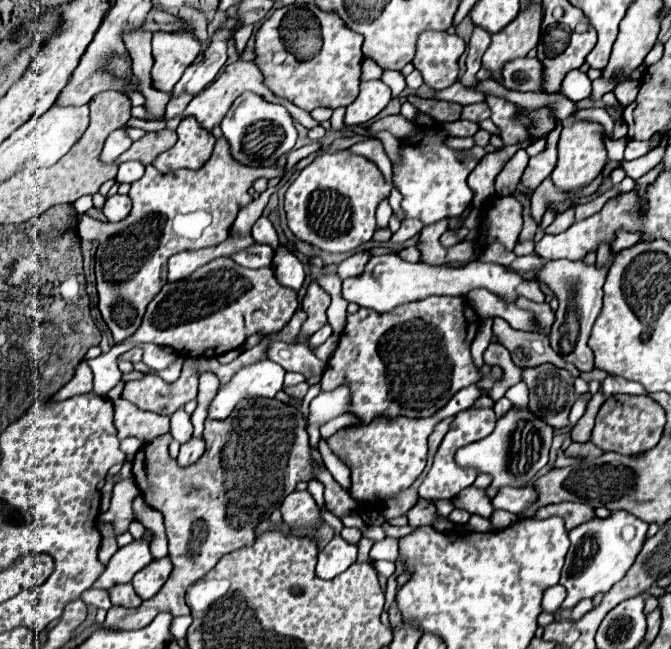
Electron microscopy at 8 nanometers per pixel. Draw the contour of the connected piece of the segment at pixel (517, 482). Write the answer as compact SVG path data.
M510 408L510 412L496 422L496 430L486 438L474 444L468 444L456 452L456 462L460 466L478 468L482 474L490 474L494 478L494 488L514 486L520 488L522 484L536 480L538 472L548 464L548 452L552 444L554 430L540 418L536 418L528 410Z

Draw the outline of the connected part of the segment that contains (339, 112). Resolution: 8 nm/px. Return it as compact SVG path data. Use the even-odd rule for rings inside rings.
M340 107L333 111L333 114L330 118L331 121L331 128L328 130L331 133L337 132L342 130L344 126L344 114L346 108Z

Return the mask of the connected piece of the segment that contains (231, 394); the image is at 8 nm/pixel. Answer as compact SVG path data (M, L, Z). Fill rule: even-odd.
M272 360L238 370L228 384L222 384L206 408L208 420L224 420L244 398L274 398L284 384L284 370Z

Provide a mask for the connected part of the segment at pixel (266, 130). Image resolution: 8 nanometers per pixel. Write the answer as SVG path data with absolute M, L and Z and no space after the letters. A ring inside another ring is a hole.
M254 92L240 94L220 124L224 138L230 144L232 156L246 166L272 166L278 158L292 150L298 134L288 110L280 104L270 104Z

